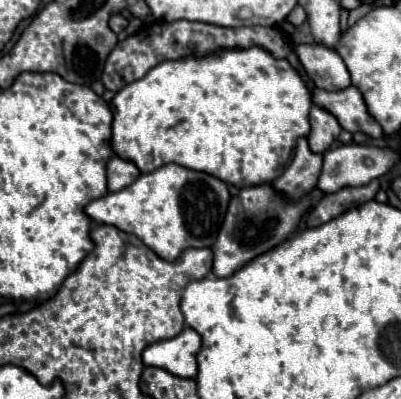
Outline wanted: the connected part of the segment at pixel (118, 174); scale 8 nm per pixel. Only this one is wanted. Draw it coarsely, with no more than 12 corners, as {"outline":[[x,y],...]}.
{"outline":[[110,158],[108,190],[126,188],[140,176],[132,162]]}

